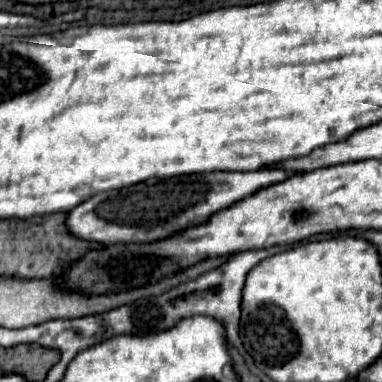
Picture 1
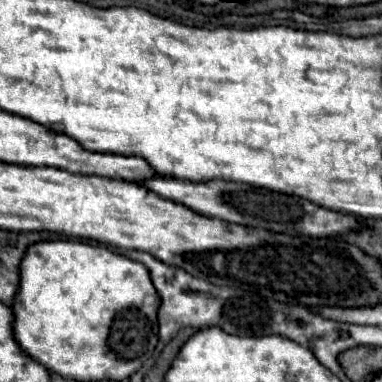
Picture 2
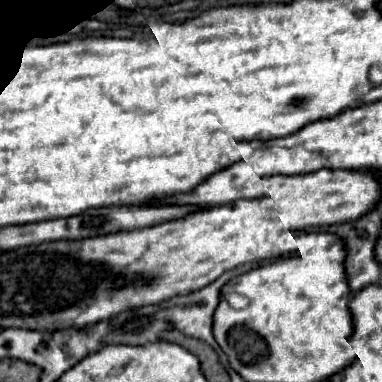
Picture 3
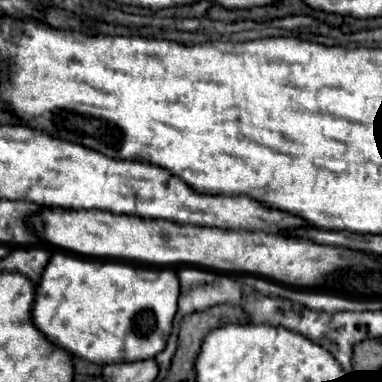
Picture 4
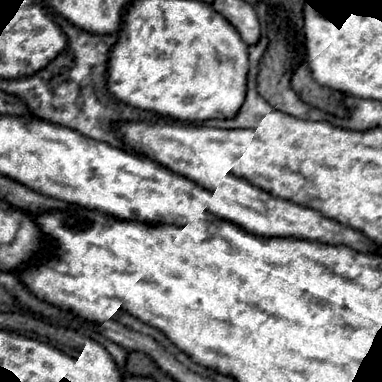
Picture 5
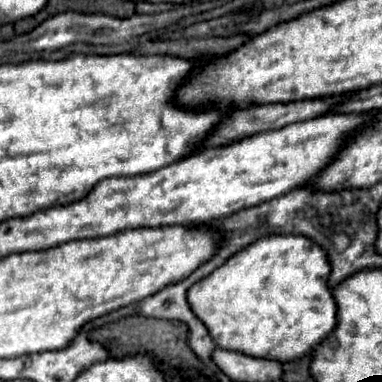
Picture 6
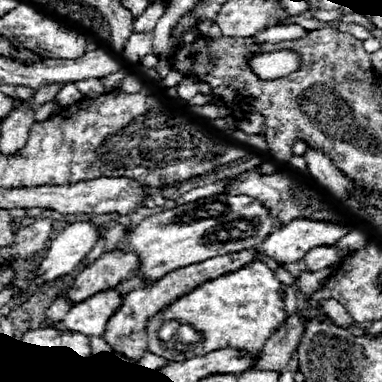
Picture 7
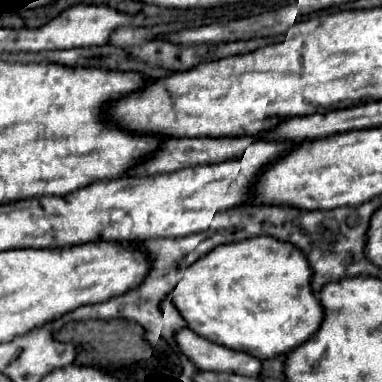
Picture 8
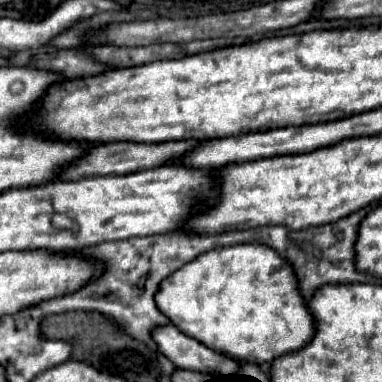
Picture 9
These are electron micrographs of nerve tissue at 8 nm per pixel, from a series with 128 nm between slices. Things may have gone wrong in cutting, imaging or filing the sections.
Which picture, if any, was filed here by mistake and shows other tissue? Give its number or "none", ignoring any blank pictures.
7

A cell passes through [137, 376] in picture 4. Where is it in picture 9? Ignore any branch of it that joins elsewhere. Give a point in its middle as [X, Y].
[188, 354]

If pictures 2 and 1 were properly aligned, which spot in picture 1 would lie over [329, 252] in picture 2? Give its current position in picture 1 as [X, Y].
[63, 255]

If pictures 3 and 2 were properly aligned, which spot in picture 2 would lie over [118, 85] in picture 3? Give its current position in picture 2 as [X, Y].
[268, 76]

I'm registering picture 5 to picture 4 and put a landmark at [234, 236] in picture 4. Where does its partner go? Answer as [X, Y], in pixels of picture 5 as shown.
[254, 180]

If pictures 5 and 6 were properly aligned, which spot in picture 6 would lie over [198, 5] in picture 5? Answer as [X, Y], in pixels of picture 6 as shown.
[297, 357]

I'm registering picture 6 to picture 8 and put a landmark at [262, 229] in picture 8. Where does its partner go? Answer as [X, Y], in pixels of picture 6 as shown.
[263, 230]

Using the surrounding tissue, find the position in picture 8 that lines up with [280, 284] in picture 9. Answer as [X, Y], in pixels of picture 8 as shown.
[283, 276]

